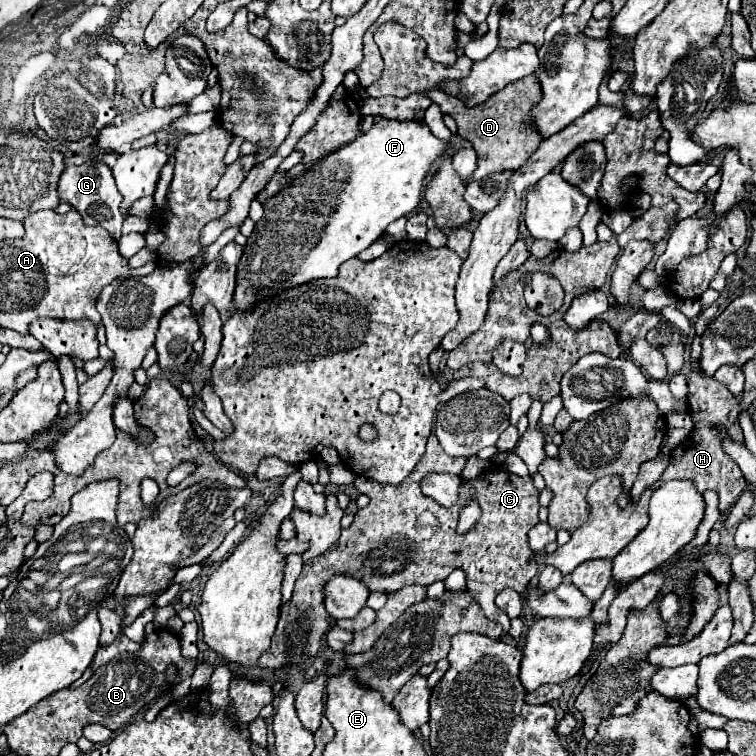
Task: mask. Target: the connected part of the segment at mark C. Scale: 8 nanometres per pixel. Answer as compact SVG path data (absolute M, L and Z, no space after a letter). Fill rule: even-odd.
M435 433L429 435L427 451L417 463L415 471L401 485L381 485L377 481L369 481L367 477L355 479L355 473L343 463L327 465L327 471L331 483L349 485L355 481L355 489L367 495L371 501L365 509L355 513L355 521L351 527L341 531L339 541L329 549L329 553L303 567L299 579L295 581L291 601L281 605L281 617L269 653L263 653L259 659L259 667L263 667L267 675L275 673L283 665L309 663L317 657L325 633L331 629L323 587L333 573L345 573L347 577L361 581L371 593L393 593L415 583L431 585L435 581L445 581L455 567L467 571L473 565L473 579L467 579L469 595L475 597L491 621L497 621L503 631L509 633L510 619L496 606L495 595L507 587L519 587L515 591L523 593L537 575L537 561L527 545L529 529L539 523L539 491L535 489L531 477L519 477L509 473L505 467L489 469L489 461L481 461L477 457L469 457L467 461L461 457L449 457L441 449ZM429 473L455 473L473 479L459 491L459 503L463 503L467 497L477 497L483 509L479 523L469 533L461 537L455 535L459 503L453 505L453 509L447 509L421 493L421 477Z

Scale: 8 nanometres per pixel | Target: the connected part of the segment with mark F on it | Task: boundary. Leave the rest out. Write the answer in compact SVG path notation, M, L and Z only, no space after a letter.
M379 119L353 143L329 153L329 157L321 161L315 161L303 175L295 177L291 185L283 187L281 193L265 201L265 215L255 225L251 239L247 239L237 267L235 307L247 311L257 301L277 295L293 285L307 283L317 277L337 277L337 269L343 261L357 257L385 233L389 223L405 217L419 205L425 177L449 145L449 141L435 137L423 121Z

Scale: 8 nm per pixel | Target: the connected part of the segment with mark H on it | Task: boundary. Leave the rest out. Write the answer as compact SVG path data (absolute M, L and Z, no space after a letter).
M711 305L707 309L703 309L703 313L697 317L697 321L693 323L693 345L691 345L691 361L695 363L695 367L689 373L689 395L687 395L687 403L689 403L689 415L693 419L693 431L689 435L687 441L683 441L681 445L677 445L671 451L671 461L665 469L665 473L661 475L659 483L671 481L671 479L687 479L693 481L699 493L705 491L715 491L719 495L719 511L725 513L733 507L733 503L737 501L737 497L741 495L741 491L745 491L745 477L739 469L739 465L725 453L723 445L721 445L721 435L719 435L719 427L723 427L729 435L731 441L745 445L743 439L743 431L739 427L739 421L729 421L729 413L733 407L739 407L739 399L719 381L715 381L713 377L707 377L705 373L701 373L699 369L699 359L701 359L701 337L707 331L707 325L711 319L715 319L719 313L717 305Z

